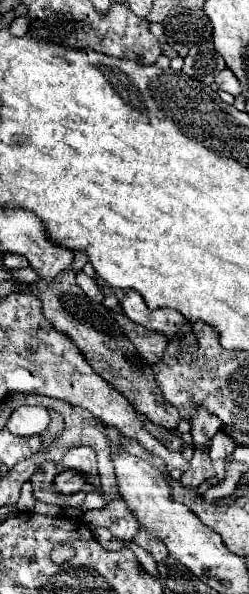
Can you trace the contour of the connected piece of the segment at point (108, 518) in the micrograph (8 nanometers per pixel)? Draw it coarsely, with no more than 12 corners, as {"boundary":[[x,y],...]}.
{"boundary":[[122,497],[104,509],[86,511],[88,527],[106,527],[118,539],[132,539],[138,529]]}

